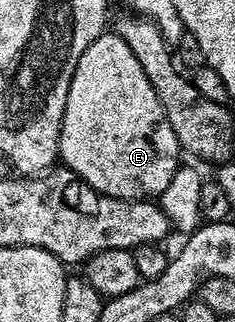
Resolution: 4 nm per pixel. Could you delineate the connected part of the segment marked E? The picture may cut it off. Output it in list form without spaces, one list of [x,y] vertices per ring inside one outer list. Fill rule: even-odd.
[[[105,33],[90,41],[90,45],[86,45],[86,53],[78,57],[70,89],[66,93],[66,109],[60,126],[59,158],[63,166],[98,193],[119,199],[148,201],[159,197],[166,185],[170,185],[177,167],[181,166],[180,155],[182,148],[178,137],[174,137],[174,129],[170,129],[162,101],[158,101],[158,93],[154,93],[150,77],[142,73],[142,65],[138,65],[134,49],[130,49],[130,45],[126,45],[126,41],[115,33]]]

